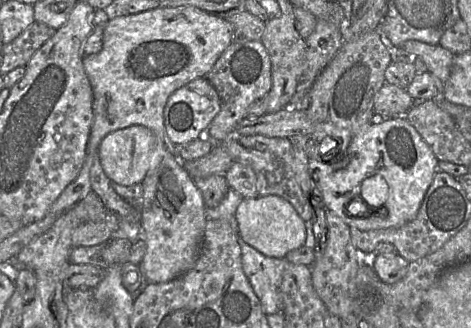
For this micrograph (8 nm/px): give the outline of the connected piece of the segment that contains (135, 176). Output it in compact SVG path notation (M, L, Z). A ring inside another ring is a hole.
M132 125L107 134L99 146L99 160L104 173L112 183L122 186L141 184L149 167L155 136L150 129Z

